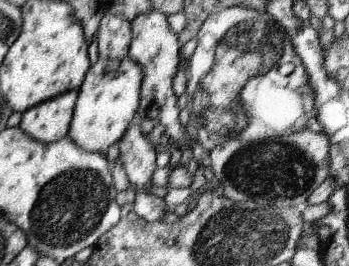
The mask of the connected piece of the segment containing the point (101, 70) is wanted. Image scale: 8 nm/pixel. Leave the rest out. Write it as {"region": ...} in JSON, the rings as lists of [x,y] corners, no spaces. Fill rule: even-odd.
{"region":[[[124,57],[122,61],[98,59],[88,69],[78,89],[78,99],[68,129],[68,137],[72,139],[72,143],[76,143],[82,151],[98,155],[104,155],[112,145],[116,145],[128,131],[126,127],[132,121],[132,117],[138,113],[140,83],[142,83],[142,71],[128,57]]]}

